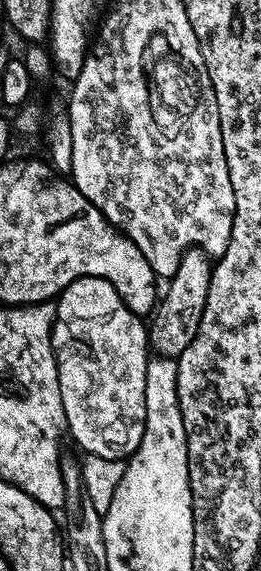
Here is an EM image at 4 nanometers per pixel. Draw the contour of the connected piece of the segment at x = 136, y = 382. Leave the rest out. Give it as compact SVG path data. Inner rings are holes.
M77 278L68 284L56 299L54 316L52 345L54 359L58 361L58 383L69 437L70 434L74 437L83 455L104 456L104 460L129 459L138 451L146 423L147 323L122 303L113 284L103 278Z

